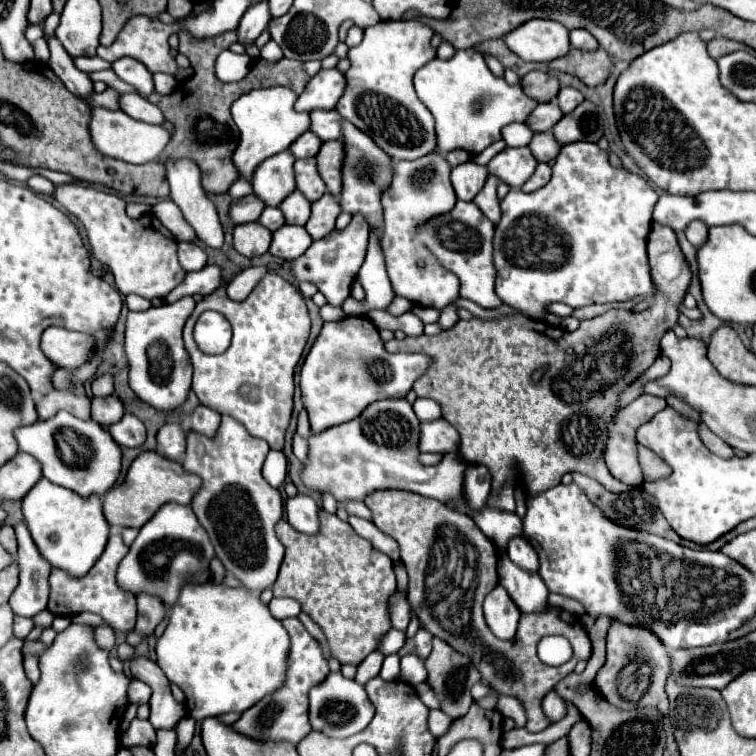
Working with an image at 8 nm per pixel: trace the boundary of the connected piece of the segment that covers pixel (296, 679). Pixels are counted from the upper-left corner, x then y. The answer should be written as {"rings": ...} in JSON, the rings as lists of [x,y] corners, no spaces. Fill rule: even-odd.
{"rings":[[[286,618],[282,620],[282,624],[288,630],[292,642],[288,654],[286,682],[280,690],[262,698],[258,704],[246,710],[242,718],[234,724],[234,728],[240,734],[246,734],[256,740],[288,740],[292,744],[298,744],[312,730],[308,722],[308,690],[316,686],[316,682],[322,682],[328,676],[330,668],[328,668],[328,660],[322,656],[320,644],[306,632],[306,628],[298,618]]]}

